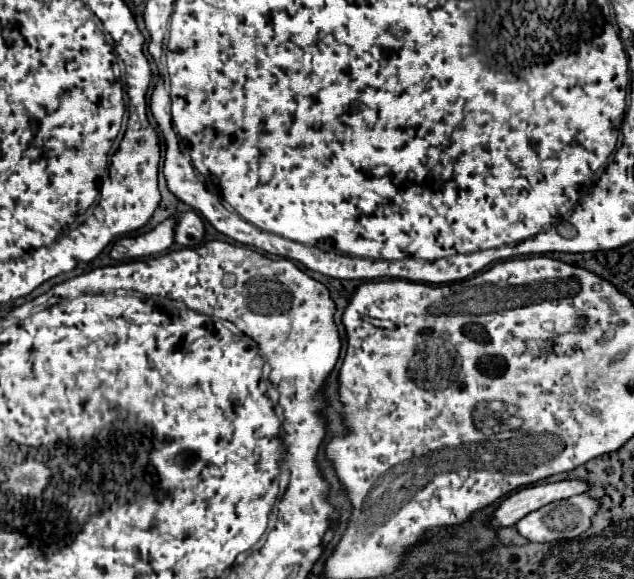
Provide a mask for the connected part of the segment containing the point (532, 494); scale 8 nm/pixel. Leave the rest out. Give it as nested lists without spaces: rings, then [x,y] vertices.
[[[561,480],[561,482],[549,482],[549,484],[533,484],[527,486],[509,498],[501,502],[501,506],[495,510],[493,520],[489,520],[491,526],[511,526],[517,524],[523,516],[527,516],[533,510],[539,510],[541,506],[565,500],[575,494],[583,494],[589,490],[589,482],[585,480]]]

